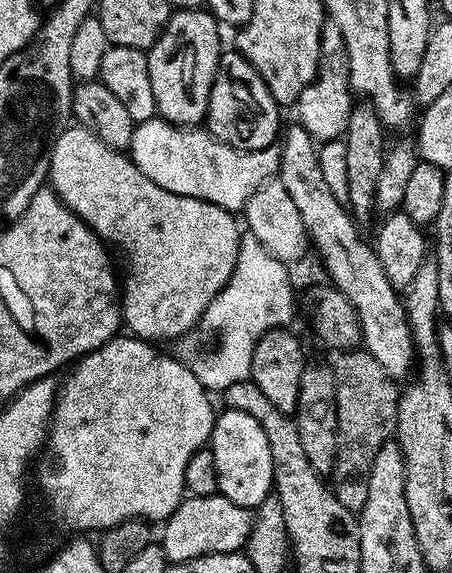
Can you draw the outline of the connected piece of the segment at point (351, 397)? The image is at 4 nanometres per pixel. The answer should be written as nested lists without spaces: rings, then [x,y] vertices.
[[[364,348],[346,350],[336,358],[332,367],[337,381],[338,450],[331,473],[331,482],[334,482],[331,489],[343,508],[360,512],[363,504],[367,504],[371,464],[375,464],[379,448],[394,437],[397,428],[399,386]]]

